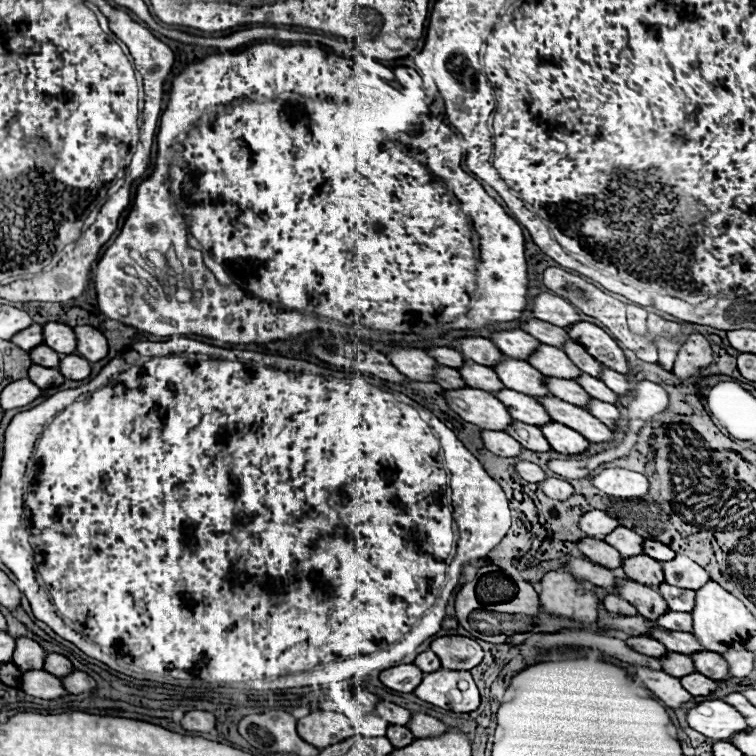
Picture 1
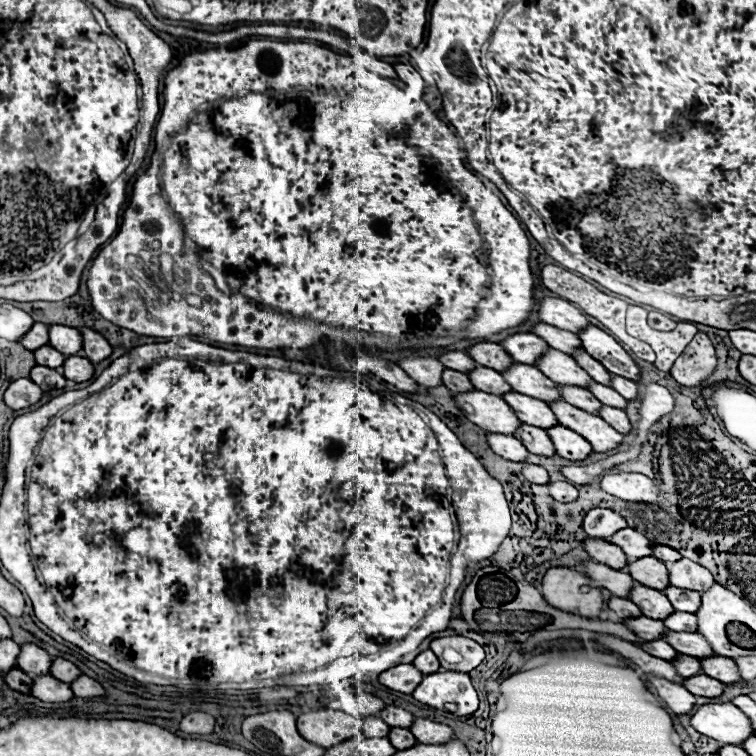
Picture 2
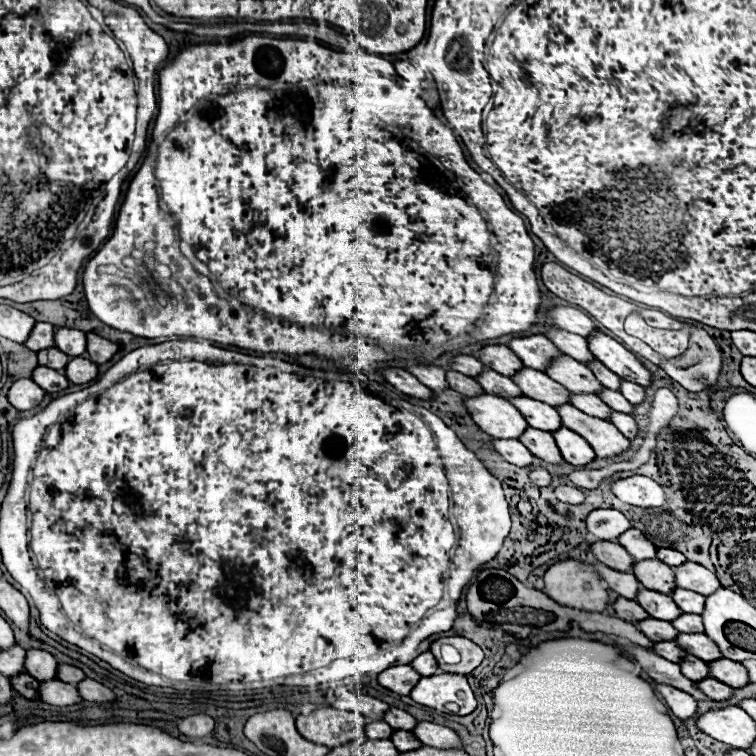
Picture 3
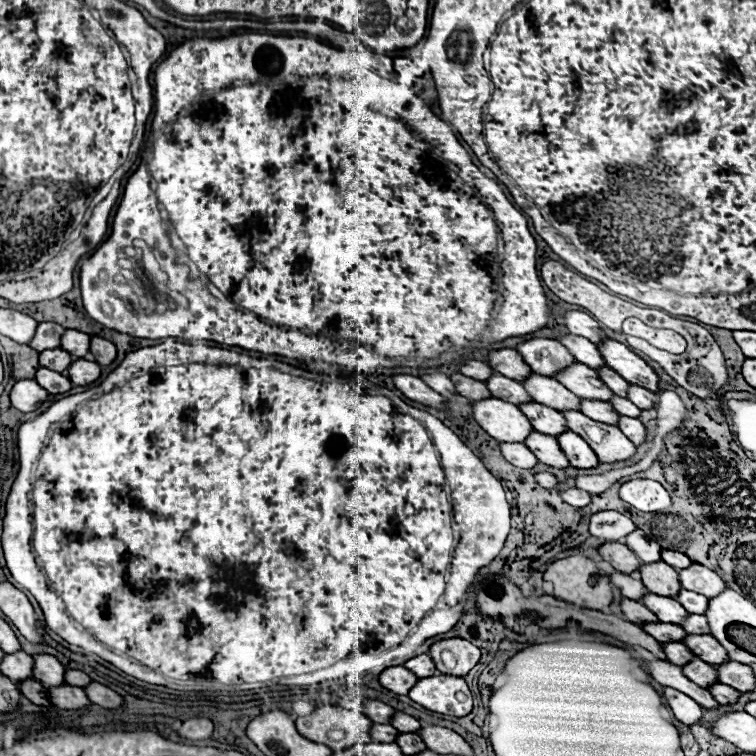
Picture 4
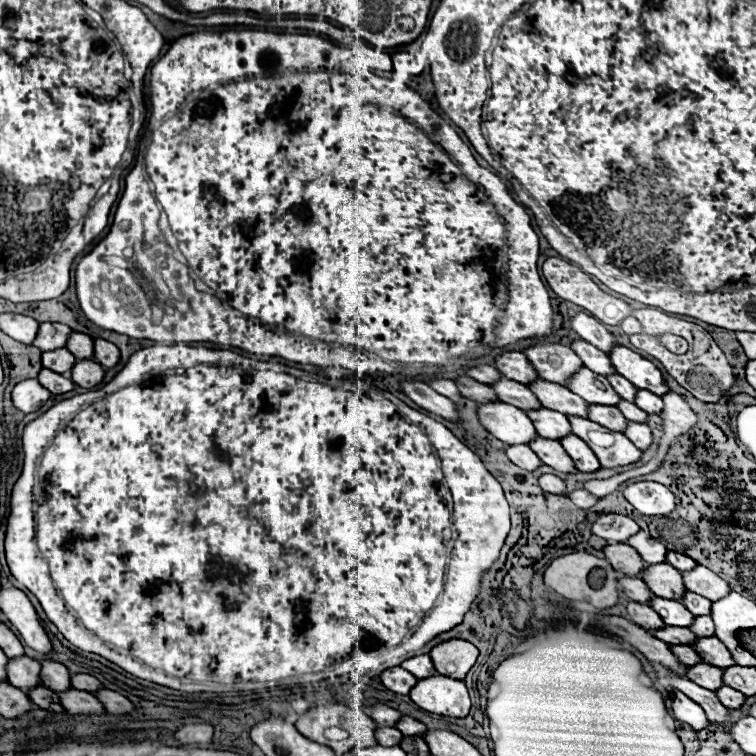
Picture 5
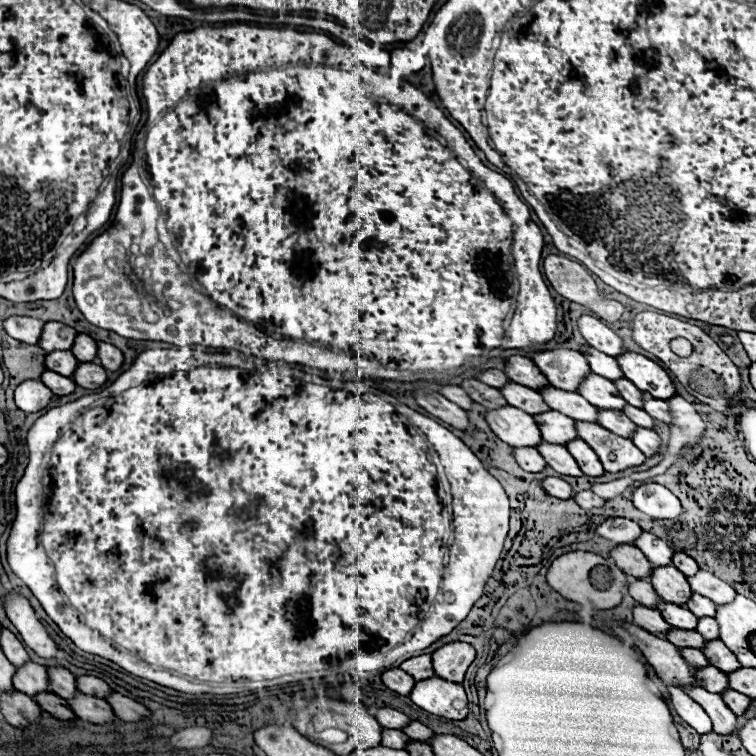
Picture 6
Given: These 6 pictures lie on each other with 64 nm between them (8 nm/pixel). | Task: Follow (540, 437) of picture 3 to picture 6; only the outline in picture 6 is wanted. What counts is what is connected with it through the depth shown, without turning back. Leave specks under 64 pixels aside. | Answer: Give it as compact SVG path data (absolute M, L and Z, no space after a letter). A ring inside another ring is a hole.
M542 442L540 446L536 446L540 450L540 454L544 456L544 460L548 462L550 468L554 468L556 472L564 474L564 476L582 476L584 472L578 468L576 460L570 456L570 452L564 446L556 446L550 442Z

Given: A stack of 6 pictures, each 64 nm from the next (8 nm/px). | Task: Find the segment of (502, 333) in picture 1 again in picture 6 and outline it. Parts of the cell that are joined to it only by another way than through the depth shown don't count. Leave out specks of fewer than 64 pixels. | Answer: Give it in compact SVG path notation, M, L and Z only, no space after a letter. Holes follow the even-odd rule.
M544 350L534 354L532 360L554 388L566 392L576 392L580 382L592 372L584 354L576 350Z

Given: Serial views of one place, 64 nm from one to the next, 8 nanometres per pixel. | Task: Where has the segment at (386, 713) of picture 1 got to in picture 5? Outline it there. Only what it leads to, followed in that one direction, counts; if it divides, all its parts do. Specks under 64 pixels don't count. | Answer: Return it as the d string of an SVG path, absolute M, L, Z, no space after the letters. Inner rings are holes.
M404 716L404 718L396 724L396 728L398 728L404 736L426 736L426 732L428 732L428 728L426 728L422 722L418 722L418 720L410 718L410 716Z

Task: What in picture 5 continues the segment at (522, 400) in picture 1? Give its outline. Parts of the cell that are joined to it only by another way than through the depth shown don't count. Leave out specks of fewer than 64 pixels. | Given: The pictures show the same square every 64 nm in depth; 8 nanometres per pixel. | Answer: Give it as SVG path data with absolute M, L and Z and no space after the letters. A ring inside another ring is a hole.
M540 408L540 410L528 410L526 414L532 418L532 422L534 422L536 430L538 430L538 436L542 436L542 438L562 440L568 434L572 434L568 416L562 414L562 412Z

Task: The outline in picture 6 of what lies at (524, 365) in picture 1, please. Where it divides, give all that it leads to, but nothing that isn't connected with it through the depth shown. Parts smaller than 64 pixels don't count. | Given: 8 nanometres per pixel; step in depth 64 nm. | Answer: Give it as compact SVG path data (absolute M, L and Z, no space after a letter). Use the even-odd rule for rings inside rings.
M546 386L544 390L540 390L540 394L544 394L544 400L552 410L560 410L562 414L568 414L568 418L572 420L592 422L592 424L598 422L598 408L592 406L578 392L564 392L560 388Z

